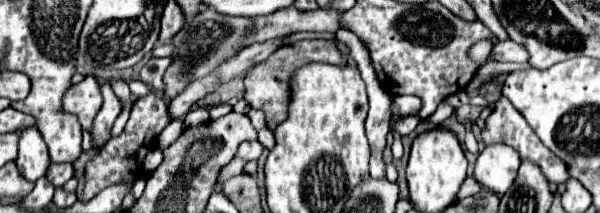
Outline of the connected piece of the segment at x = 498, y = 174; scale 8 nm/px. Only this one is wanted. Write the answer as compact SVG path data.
M503 144L485 146L475 162L475 180L491 192L503 196L513 186L519 170L519 154Z

